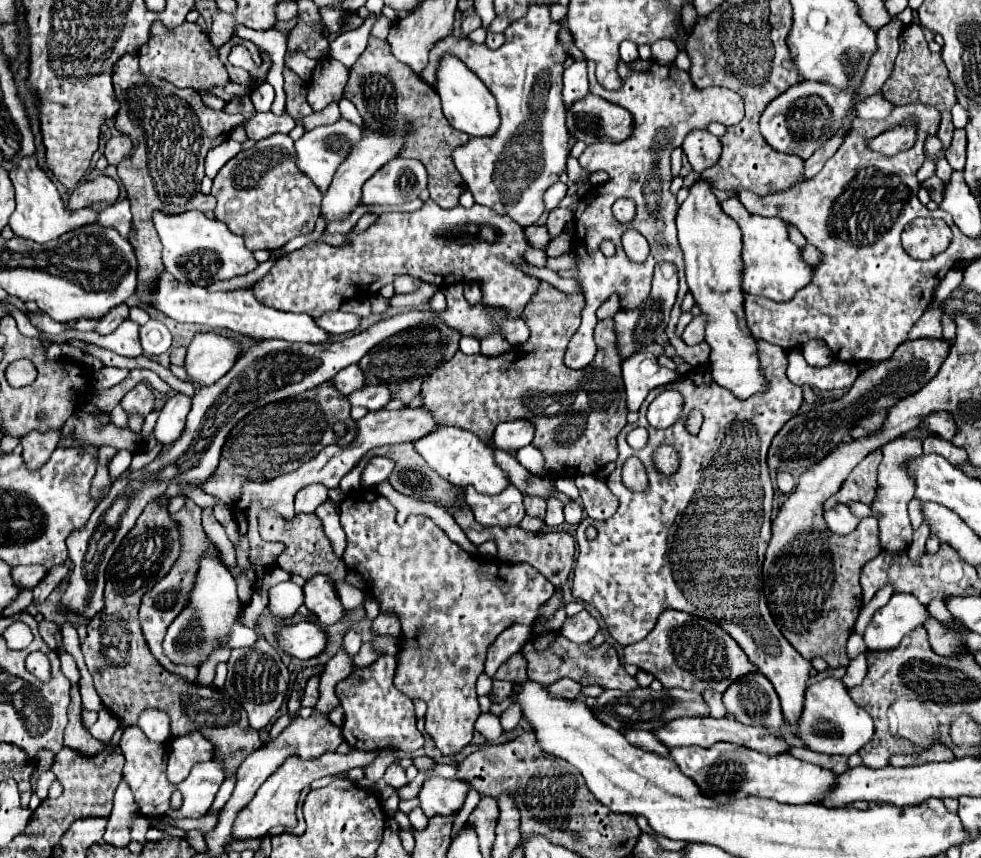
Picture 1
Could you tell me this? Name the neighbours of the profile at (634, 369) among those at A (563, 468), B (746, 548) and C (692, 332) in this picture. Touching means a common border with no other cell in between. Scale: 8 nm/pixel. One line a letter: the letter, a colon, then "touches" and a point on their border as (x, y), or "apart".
A: touches (623, 386)
B: touches (646, 395)
C: apart

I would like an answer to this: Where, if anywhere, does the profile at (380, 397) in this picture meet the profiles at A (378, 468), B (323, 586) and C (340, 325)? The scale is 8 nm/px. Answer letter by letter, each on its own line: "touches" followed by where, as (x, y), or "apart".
A: apart
B: apart
C: apart

